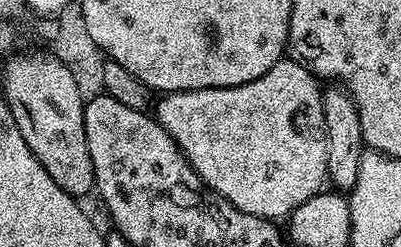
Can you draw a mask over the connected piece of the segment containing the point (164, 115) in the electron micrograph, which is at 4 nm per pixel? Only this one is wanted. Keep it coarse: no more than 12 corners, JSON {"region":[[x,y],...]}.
{"region":[[319,79],[167,93],[156,117],[211,190],[282,220],[327,181]]}

